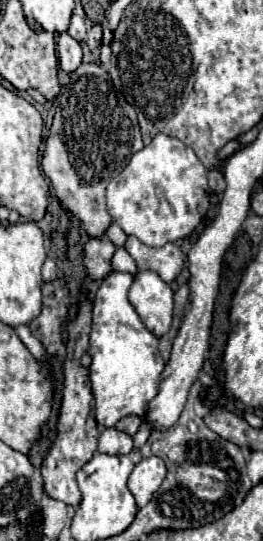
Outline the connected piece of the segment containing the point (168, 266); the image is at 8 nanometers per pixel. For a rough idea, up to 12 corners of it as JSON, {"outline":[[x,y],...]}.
{"outline":[[136,237],[124,247],[138,271],[154,271],[172,283],[184,267],[174,243],[152,249]]}

